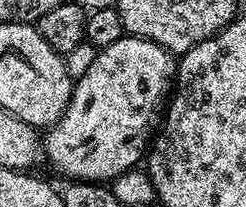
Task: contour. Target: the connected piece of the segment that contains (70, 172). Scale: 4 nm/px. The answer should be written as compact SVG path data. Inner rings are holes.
M129 34L123 35L119 42L114 42L107 48L95 51L93 53L94 61L87 66L82 72L82 77L77 77L74 80L74 92L70 96L70 101L66 107L66 112L60 117L56 123L50 125L44 132L44 156L50 164L62 176L67 176L65 179L70 182L110 182L120 174L131 171L143 159L148 148L148 143L152 134L150 132L154 121L161 119L161 110L165 107L170 85L173 83L177 75L177 61L175 55L161 47L158 43L151 40L140 39Z

